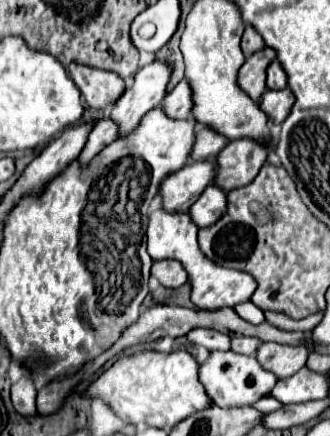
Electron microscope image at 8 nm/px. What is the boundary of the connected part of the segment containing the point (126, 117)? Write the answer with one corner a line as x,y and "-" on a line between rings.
152,61
138,69
134,75
134,83
126,87
122,97
114,103
110,117
120,127
120,137
134,131
140,119
154,107
158,107
166,95
166,87
170,83
172,65
166,61

